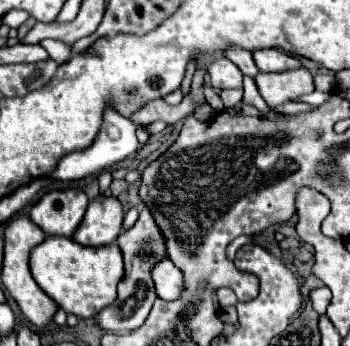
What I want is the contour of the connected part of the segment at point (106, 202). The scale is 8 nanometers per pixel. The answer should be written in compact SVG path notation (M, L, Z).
M99 195L89 203L87 215L83 217L83 223L79 225L79 231L75 231L73 239L91 247L111 245L123 231L123 217L125 211L117 197Z

